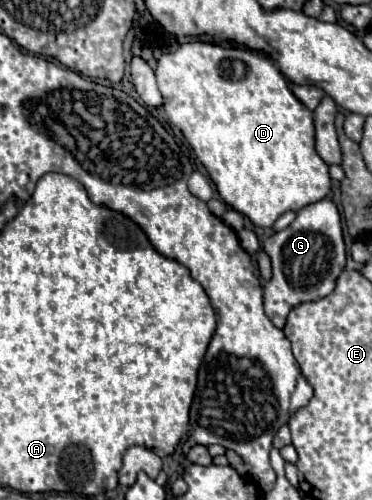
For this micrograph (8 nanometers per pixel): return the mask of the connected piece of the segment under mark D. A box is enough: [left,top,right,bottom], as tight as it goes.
[158,43,332,227]

